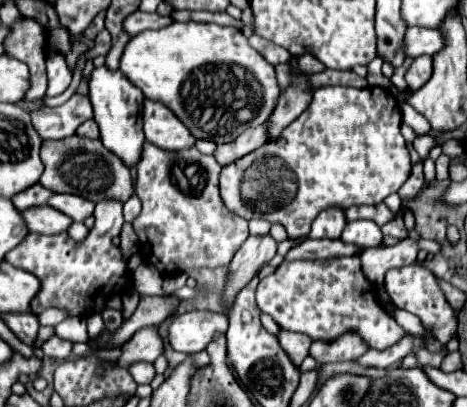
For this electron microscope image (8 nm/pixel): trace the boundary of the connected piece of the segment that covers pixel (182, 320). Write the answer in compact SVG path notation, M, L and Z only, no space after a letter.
M189 311L179 315L169 329L169 343L183 353L203 351L217 333L227 333L229 319L215 311Z

